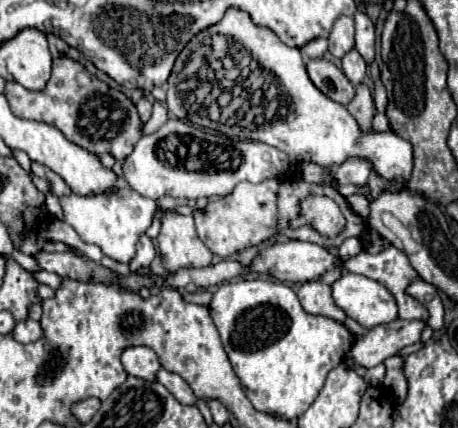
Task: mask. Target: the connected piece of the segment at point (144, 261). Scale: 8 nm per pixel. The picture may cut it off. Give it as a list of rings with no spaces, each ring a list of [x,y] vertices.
[[[144,234],[140,236],[140,242],[138,242],[138,250],[136,250],[136,256],[130,260],[128,268],[134,272],[134,270],[140,270],[140,268],[146,268],[150,266],[150,262],[154,260],[156,256],[156,250],[154,250],[154,244],[152,240]]]

